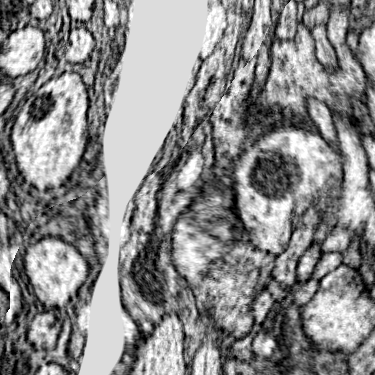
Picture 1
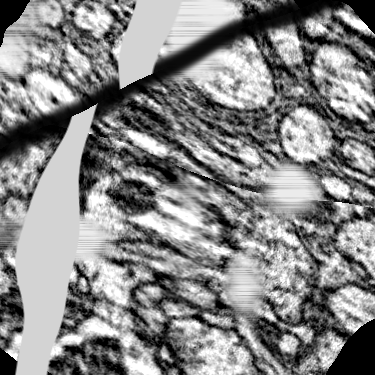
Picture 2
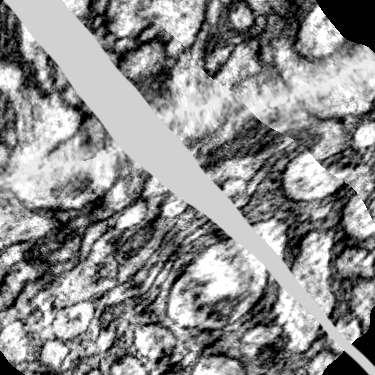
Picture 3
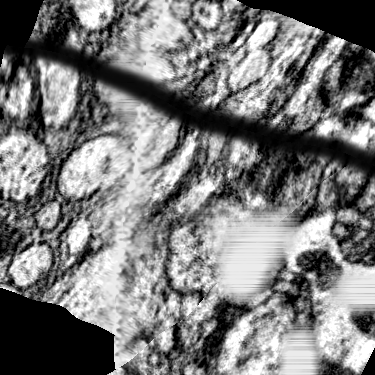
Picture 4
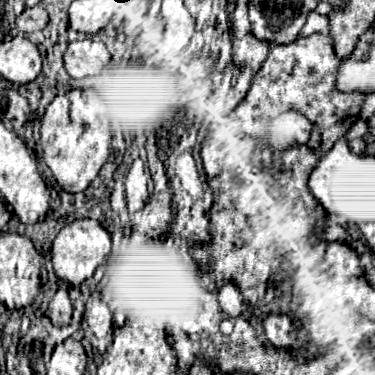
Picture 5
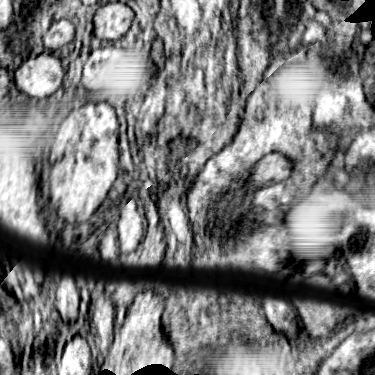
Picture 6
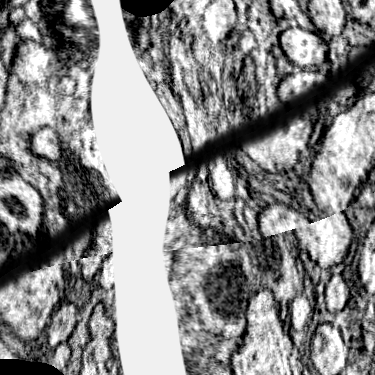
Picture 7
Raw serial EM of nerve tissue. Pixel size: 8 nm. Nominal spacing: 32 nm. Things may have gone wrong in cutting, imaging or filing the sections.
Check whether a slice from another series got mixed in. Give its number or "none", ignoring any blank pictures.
none

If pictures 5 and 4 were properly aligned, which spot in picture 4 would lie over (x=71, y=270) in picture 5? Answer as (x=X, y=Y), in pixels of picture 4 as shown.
(x=73, y=187)

